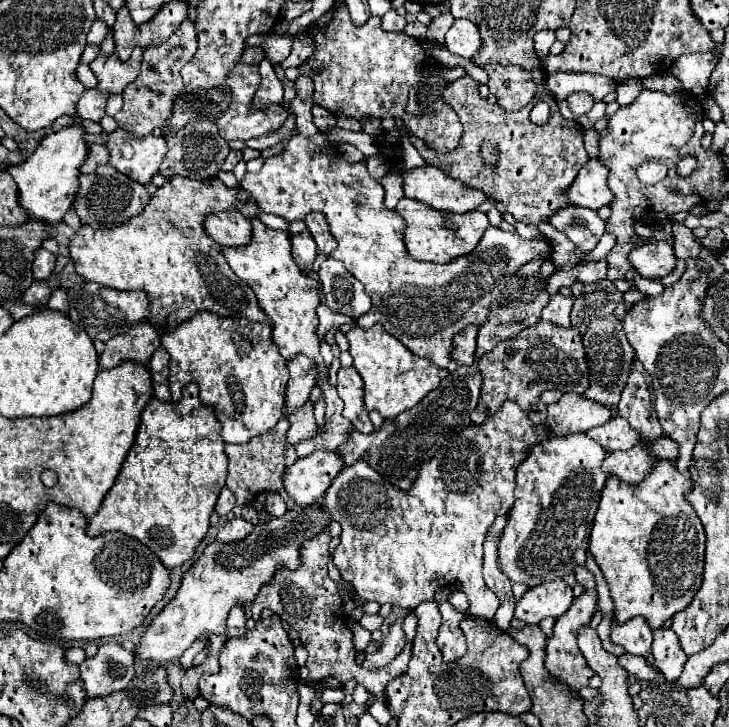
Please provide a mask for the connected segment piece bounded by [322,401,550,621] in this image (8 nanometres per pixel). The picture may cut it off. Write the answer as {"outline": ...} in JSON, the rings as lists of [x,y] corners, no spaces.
{"outline":[[[504,401],[486,423],[468,425],[460,433],[452,435],[436,455],[422,465],[410,493],[398,493],[398,489],[382,479],[370,465],[366,465],[366,461],[344,467],[322,501],[332,519],[342,525],[340,543],[334,549],[334,565],[342,579],[350,583],[356,595],[364,601],[376,601],[380,605],[390,603],[404,609],[416,609],[420,603],[432,601],[436,591],[458,583],[468,597],[470,615],[490,621],[500,599],[482,579],[482,543],[494,519],[508,513],[514,503],[518,465],[528,457],[534,445],[548,437],[548,425],[534,425],[514,401]]]}

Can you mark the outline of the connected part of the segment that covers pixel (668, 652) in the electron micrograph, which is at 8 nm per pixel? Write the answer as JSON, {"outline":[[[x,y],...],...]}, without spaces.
{"outline":[[[664,627],[654,631],[652,655],[654,655],[654,665],[666,677],[666,681],[676,681],[688,659],[686,653],[682,653],[682,649],[678,645],[676,633],[672,629],[664,629]]]}

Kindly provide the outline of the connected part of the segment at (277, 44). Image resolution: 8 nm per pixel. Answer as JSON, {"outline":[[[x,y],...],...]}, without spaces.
{"outline":[[[266,37],[266,41],[262,43],[262,49],[268,55],[268,61],[272,65],[282,63],[288,55],[290,55],[290,47],[292,47],[292,39],[288,37]]]}

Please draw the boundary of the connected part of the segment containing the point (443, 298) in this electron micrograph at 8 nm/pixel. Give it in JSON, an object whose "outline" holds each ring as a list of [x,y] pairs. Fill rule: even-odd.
{"outline":[[[322,131],[316,137],[298,137],[298,147],[286,147],[286,151],[274,155],[272,161],[264,163],[262,177],[250,177],[250,181],[240,183],[264,213],[274,213],[286,219],[288,223],[304,219],[310,211],[320,211],[326,217],[332,237],[338,247],[330,253],[334,259],[340,259],[344,267],[364,285],[364,291],[372,297],[372,309],[356,319],[356,325],[362,329],[372,327],[374,323],[382,323],[384,329],[394,335],[406,349],[410,349],[416,357],[428,359],[438,367],[446,367],[450,363],[452,337],[462,331],[468,323],[482,325],[488,317],[488,307],[494,303],[494,297],[500,297],[506,281],[512,273],[516,273],[524,263],[534,257],[550,257],[552,243],[546,237],[526,241],[516,231],[502,231],[498,227],[488,227],[478,247],[466,255],[458,257],[450,263],[422,263],[410,257],[404,249],[402,241],[402,217],[396,211],[386,209],[384,205],[384,189],[382,185],[368,173],[366,163],[348,163],[342,159],[336,145],[332,145]]]}

